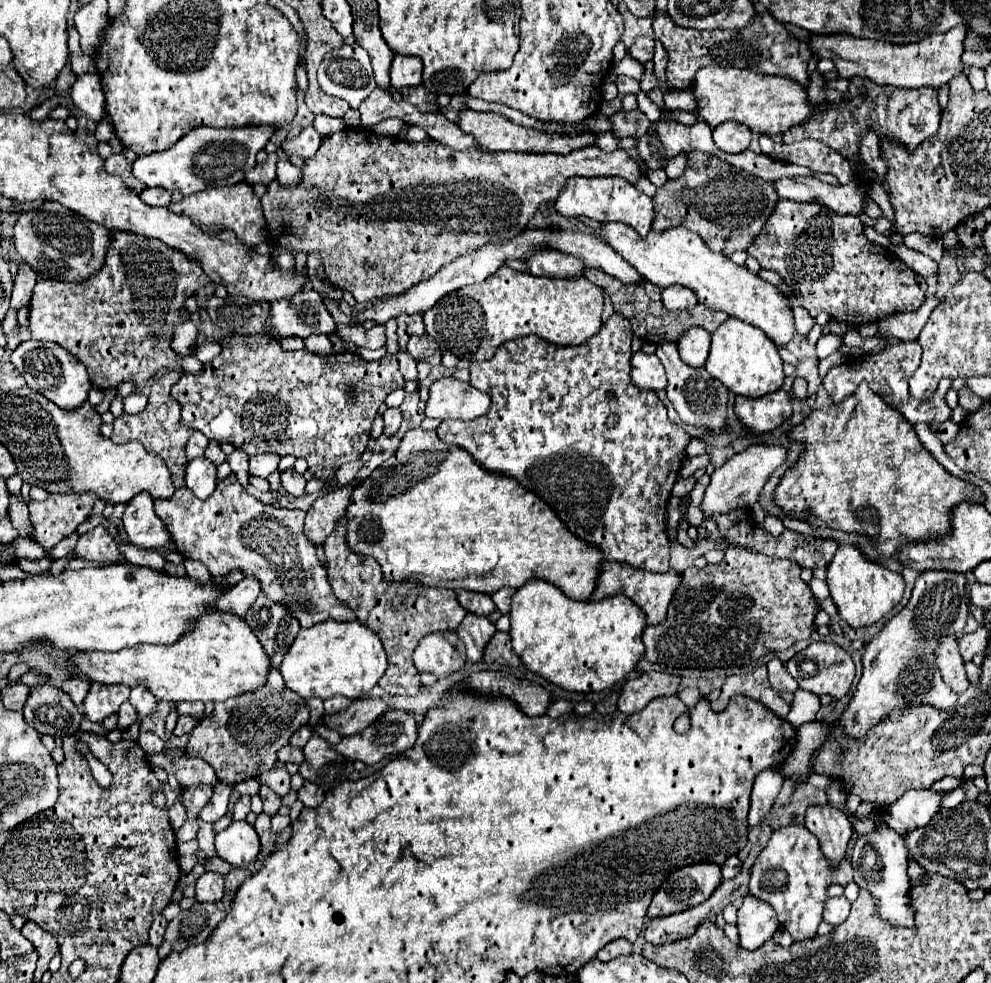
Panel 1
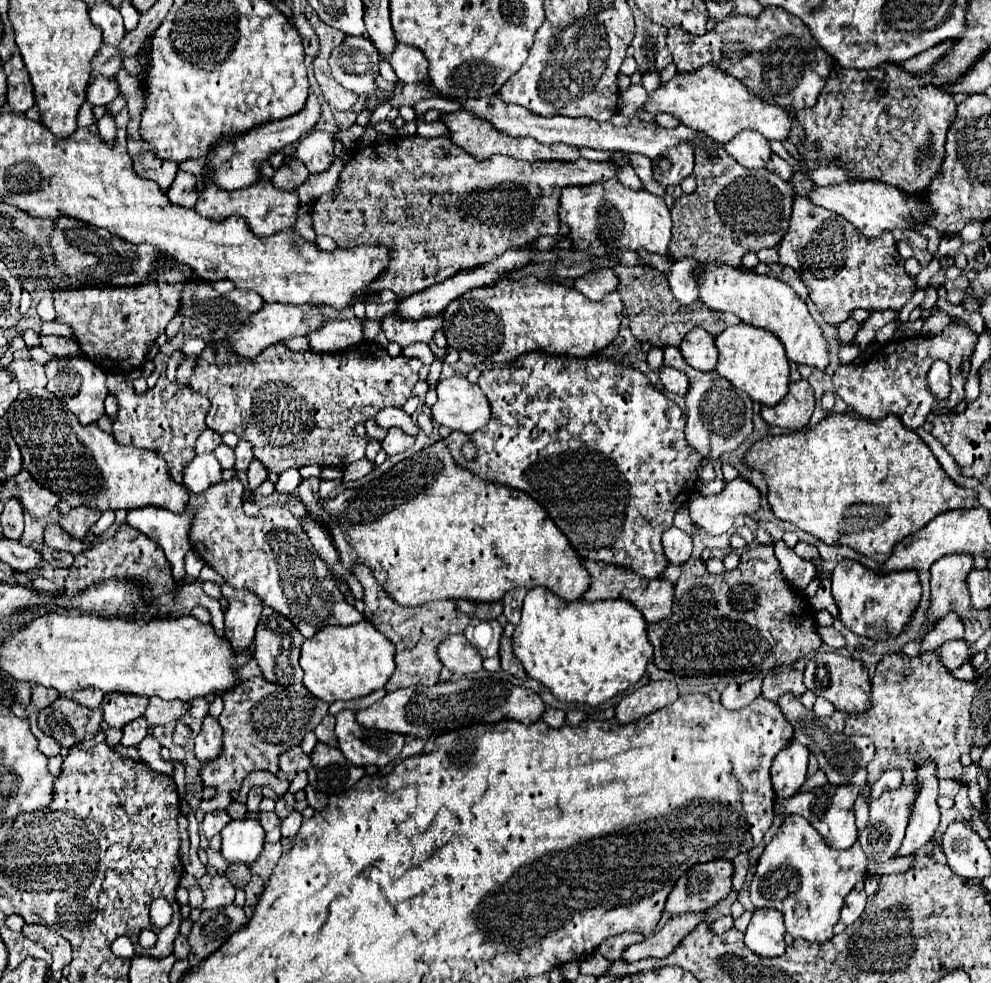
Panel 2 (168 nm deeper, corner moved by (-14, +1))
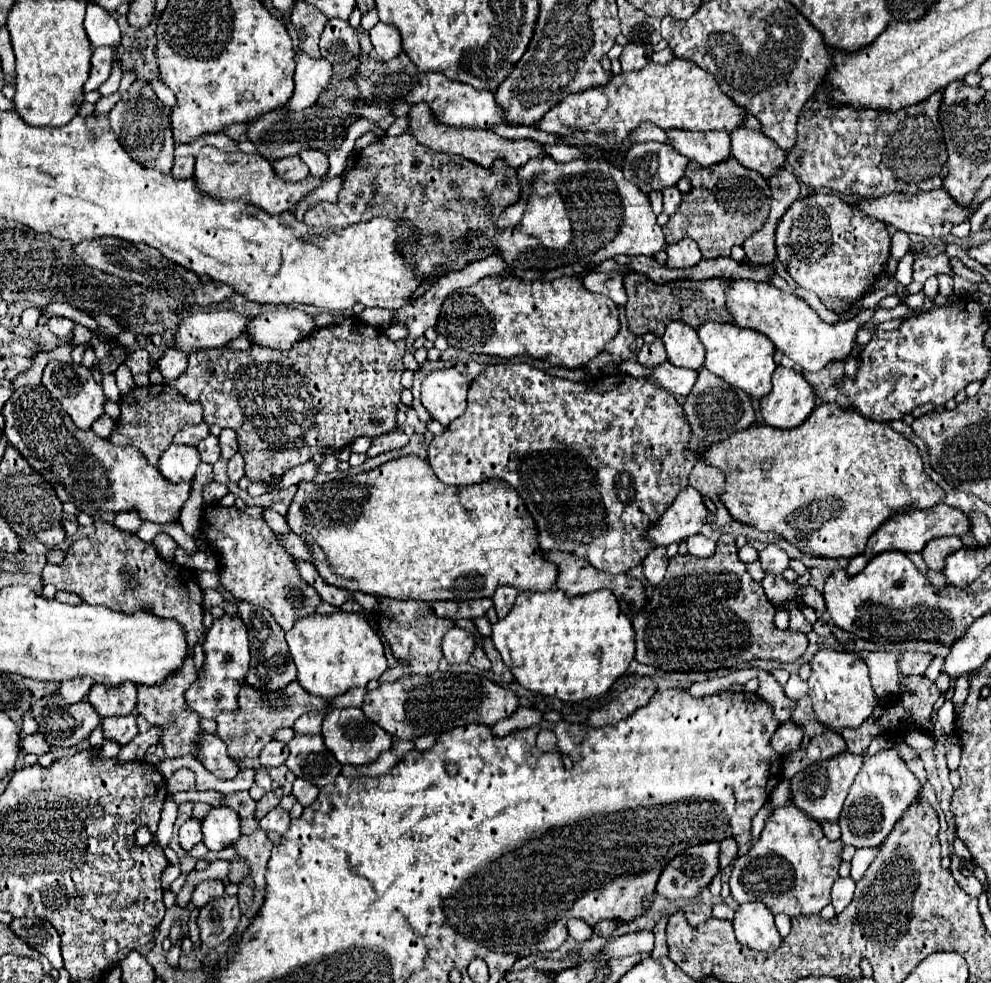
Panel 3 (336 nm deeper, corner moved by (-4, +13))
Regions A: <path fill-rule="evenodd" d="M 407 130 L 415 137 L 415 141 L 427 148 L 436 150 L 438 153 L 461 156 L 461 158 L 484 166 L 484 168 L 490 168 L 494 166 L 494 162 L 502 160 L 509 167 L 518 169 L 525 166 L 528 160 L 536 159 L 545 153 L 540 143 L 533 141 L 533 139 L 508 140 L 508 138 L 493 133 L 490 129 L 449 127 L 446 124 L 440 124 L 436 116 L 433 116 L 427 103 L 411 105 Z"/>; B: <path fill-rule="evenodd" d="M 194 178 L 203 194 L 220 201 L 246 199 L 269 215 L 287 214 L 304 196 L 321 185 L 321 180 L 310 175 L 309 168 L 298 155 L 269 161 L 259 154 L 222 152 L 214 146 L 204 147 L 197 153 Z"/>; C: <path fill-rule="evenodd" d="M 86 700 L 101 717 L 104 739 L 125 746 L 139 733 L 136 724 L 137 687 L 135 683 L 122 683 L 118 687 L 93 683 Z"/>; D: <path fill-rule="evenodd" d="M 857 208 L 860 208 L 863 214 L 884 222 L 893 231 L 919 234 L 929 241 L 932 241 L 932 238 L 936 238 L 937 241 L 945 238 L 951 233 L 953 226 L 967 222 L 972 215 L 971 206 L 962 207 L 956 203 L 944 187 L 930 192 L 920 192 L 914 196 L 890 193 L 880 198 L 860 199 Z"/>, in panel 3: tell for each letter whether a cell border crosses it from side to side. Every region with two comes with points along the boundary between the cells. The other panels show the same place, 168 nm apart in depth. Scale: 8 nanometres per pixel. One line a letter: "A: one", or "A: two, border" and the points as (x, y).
A: one
B: two, border (272, 161), (271, 164), (274, 172), (283, 179), (299, 181), (310, 175)
C: two, border (134, 712), (124, 716), (110, 716), (102, 719)
D: one

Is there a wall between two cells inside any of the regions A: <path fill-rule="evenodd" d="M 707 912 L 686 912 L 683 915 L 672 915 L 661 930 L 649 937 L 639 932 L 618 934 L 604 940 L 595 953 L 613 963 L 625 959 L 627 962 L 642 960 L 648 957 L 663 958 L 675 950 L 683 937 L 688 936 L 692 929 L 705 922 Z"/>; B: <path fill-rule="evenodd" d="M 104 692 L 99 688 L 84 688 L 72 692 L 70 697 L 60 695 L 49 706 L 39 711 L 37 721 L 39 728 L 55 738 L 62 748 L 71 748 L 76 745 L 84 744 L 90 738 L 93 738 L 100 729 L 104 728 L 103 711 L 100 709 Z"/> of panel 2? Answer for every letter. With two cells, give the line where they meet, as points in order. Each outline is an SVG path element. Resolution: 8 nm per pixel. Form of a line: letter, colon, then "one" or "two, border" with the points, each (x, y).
A: two, border (644, 937), (641, 941), (630, 945), (621, 954), (621, 958)
B: two, border (71, 696), (83, 706), (99, 708)

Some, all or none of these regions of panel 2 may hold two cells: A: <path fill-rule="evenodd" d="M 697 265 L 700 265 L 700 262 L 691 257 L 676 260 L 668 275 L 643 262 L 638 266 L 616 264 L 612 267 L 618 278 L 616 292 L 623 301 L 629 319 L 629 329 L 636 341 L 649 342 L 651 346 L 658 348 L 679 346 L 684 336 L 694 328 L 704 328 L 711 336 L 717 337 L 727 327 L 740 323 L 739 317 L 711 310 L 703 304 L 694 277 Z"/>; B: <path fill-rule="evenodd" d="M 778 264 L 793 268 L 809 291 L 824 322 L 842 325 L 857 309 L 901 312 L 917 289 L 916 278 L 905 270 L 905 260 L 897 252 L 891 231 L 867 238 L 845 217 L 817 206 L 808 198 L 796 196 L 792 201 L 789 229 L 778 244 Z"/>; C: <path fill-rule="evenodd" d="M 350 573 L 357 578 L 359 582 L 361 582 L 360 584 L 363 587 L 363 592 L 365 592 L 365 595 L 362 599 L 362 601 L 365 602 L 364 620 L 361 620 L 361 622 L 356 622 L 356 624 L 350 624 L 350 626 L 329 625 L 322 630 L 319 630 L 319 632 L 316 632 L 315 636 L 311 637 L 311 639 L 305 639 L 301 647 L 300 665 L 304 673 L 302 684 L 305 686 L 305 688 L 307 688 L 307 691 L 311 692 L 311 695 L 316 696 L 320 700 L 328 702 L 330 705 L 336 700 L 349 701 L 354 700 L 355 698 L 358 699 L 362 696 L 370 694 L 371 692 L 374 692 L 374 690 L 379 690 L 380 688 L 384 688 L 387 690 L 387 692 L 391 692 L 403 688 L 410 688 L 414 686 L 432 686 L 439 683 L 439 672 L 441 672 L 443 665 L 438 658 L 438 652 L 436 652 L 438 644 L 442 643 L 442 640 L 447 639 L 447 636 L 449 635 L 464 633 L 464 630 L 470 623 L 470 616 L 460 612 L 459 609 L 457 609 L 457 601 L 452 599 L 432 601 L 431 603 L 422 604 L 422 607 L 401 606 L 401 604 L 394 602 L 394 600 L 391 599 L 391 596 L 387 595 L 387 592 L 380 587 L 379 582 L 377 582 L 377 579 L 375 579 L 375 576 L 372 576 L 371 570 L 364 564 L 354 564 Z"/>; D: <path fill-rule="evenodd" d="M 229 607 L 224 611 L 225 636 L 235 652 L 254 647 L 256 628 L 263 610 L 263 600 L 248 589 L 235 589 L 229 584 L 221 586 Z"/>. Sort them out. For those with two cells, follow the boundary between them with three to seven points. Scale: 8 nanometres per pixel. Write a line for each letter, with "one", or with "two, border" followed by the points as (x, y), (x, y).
A: two, border (668, 275), (667, 280), (670, 291), (682, 305), (690, 304), (700, 299)
B: one
C: two, border (364, 619), (380, 631), (392, 643), (395, 649), (395, 669), (384, 684), (384, 687)
D: one

